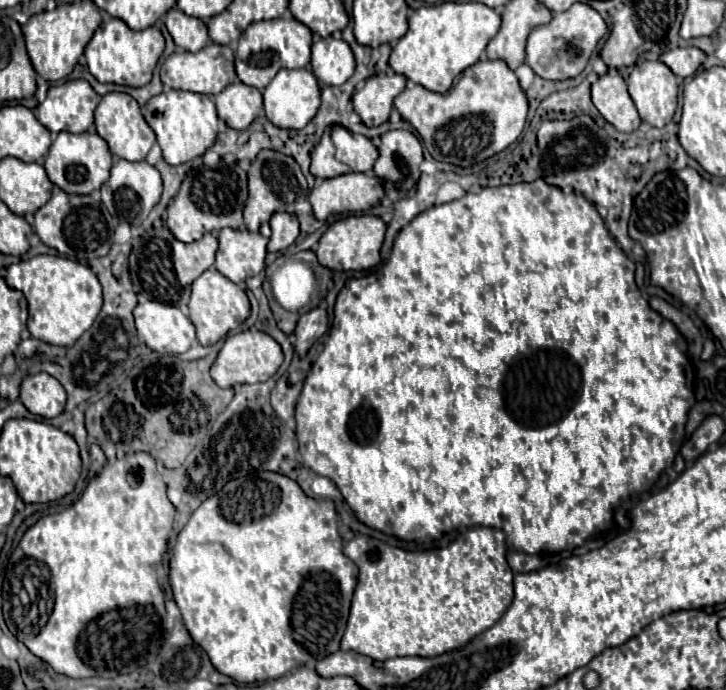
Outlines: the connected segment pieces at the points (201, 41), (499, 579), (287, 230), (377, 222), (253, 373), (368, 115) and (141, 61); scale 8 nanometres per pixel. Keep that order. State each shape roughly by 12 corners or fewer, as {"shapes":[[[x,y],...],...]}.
{"shapes":[[[173,8],[165,26],[187,52],[201,50],[207,26]],[[355,536],[341,650],[433,658],[513,600],[505,538],[415,552]],[[295,214],[271,218],[267,250],[283,252],[299,236]],[[377,216],[337,220],[315,250],[329,270],[379,264],[385,222]],[[269,334],[227,336],[211,378],[219,388],[275,376],[281,346]],[[374,74],[353,94],[365,126],[389,120],[407,78]],[[101,24],[85,48],[99,82],[149,84],[165,50],[157,28]]]}

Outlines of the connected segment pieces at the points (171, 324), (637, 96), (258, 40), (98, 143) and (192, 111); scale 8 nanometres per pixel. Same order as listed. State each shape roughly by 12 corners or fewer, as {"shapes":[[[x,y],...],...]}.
{"shapes":[[[161,302],[135,308],[137,336],[161,354],[195,342],[191,320]],[[663,62],[627,78],[643,122],[663,128],[677,110],[677,78]],[[295,18],[253,22],[235,70],[263,90],[281,68],[305,68],[311,30]],[[59,132],[43,166],[67,194],[109,180],[113,154],[99,134]],[[165,90],[145,120],[167,164],[203,156],[224,126],[207,94]]]}

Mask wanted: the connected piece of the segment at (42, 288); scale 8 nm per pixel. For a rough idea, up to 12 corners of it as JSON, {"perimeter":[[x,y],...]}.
{"perimeter":[[33,256],[5,282],[29,302],[27,328],[73,346],[101,312],[89,266]]}

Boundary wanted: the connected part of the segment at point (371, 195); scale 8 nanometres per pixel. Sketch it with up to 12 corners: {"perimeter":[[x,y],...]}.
{"perimeter":[[373,172],[343,174],[311,190],[319,220],[367,212],[385,196]]}

